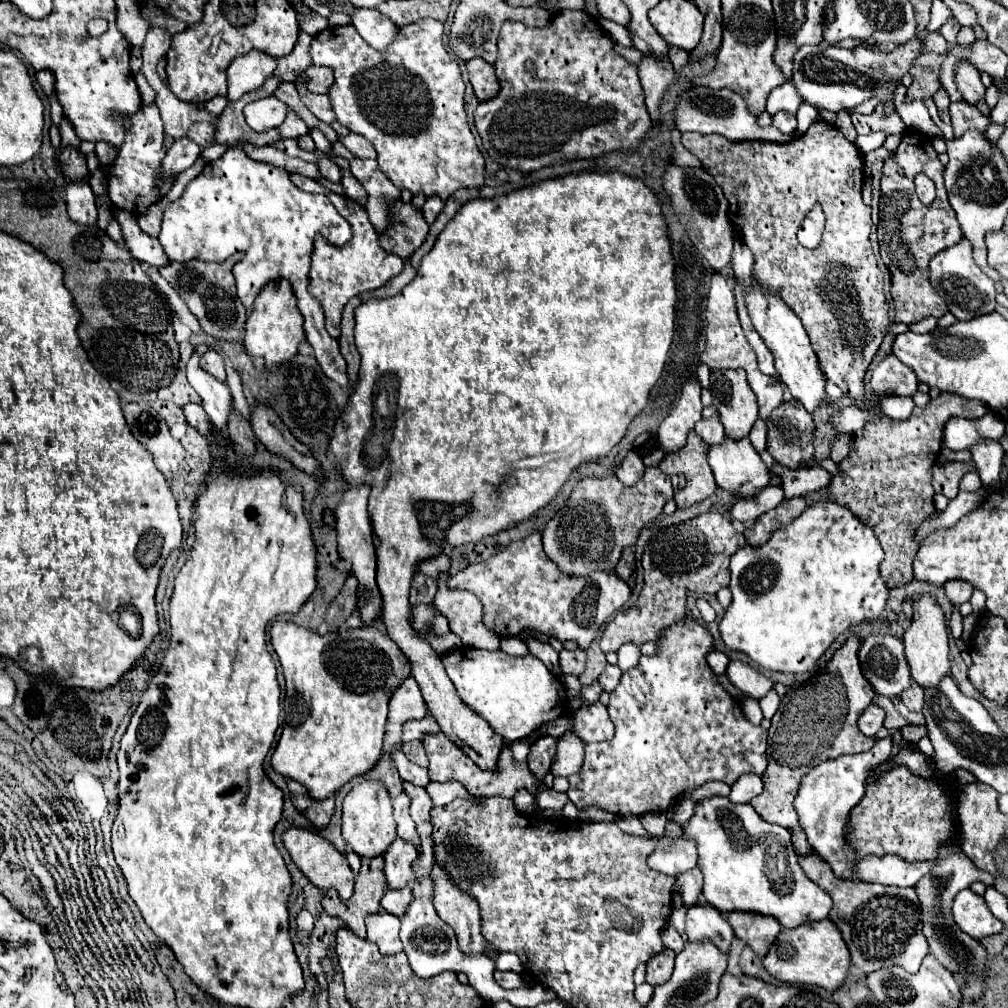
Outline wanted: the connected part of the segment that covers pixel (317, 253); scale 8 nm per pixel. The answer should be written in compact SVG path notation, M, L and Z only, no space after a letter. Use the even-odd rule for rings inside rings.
M293 174L291 176L293 184L297 184L297 188L305 190L305 192L321 192L327 194L333 202L333 206L337 208L339 214L343 214L343 218L351 224L353 228L353 238L349 240L349 244L345 246L333 246L333 244L325 244L323 238L315 240L315 250L313 250L313 262L311 262L311 272L309 272L309 294L313 298L319 300L323 312L325 312L325 326L327 332L333 338L341 336L339 324L341 324L341 312L345 308L345 304L367 290L375 290L381 288L385 282L389 282L393 276L397 276L403 268L403 260L385 252L379 242L377 242L377 232L373 228L373 224L367 218L367 212L363 206L359 204L349 204L345 196L337 196L327 192L321 184L317 184L311 178L305 178L301 174Z

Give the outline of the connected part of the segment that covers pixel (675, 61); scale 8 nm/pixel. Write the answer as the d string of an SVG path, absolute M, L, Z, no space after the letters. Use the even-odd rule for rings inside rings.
M669 46L668 55L676 72L686 64L689 56L688 52L675 46Z

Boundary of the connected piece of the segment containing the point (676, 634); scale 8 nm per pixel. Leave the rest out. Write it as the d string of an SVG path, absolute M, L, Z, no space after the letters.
M685 616L663 630L653 656L641 656L635 668L623 672L607 706L615 724L613 740L587 744L581 772L569 778L571 786L567 796L579 810L587 806L601 806L617 816L667 812L679 794L699 788L709 780L721 780L731 786L743 774L753 772L761 776L765 772L767 730L751 724L743 716L741 704L717 682L717 676L705 662L705 656L713 650L713 636L707 626L693 616Z

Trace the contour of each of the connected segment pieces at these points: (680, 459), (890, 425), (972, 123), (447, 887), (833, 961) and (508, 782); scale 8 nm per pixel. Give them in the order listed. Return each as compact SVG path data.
M691 430L687 444L677 452L669 452L659 464L659 468L669 476L685 476L685 486L679 488L673 496L679 508L687 508L709 498L717 488L713 472L707 464L707 448L709 446L695 434L695 430Z
M951 392L933 398L925 408L915 408L907 420L893 420L885 414L869 420L863 430L853 434L853 448L849 456L839 462L839 472L831 476L831 484L815 494L783 500L777 508L761 514L753 528L745 528L743 536L747 544L761 546L769 540L771 532L789 524L797 518L807 506L819 500L833 500L853 510L853 514L871 526L885 558L881 562L881 578L889 588L903 586L913 580L913 560L919 544L915 542L915 532L923 520L937 514L933 504L933 486L931 486L931 464L939 458L945 422L953 416L977 420L985 416L987 406L981 400L965 400L963 396L953 396Z
M957 102L949 106L951 112L951 126L953 126L953 134L955 138L961 138L967 130L977 128L977 130L987 130L989 126L989 118L983 116L975 106L965 104L965 102Z
M439 866L431 872L433 878L433 904L441 920L445 920L457 934L459 946L467 954L485 952L485 938L481 934L481 916L479 916L479 904L473 896L461 892L445 872L439 870Z
M825 918L799 924L797 928L793 928L793 932L781 930L777 940L771 944L767 956L763 958L763 966L773 978L781 982L821 986L829 992L835 992L849 972L851 958L839 928L829 918Z
M443 732L429 734L423 740L423 744L425 744L427 756L429 756L429 776L431 776L431 780L435 780L435 782L457 780L457 782L461 782L475 796L503 796L503 798L513 798L513 794L519 788L525 788L531 794L535 794L539 790L539 786L543 784L543 782L537 780L537 776L533 776L533 772L529 772L527 762L519 762L517 764L513 760L513 754L511 754L509 746L505 746L501 750L501 754L499 754L499 770L487 772L487 770L481 770L465 752L461 752L461 748L457 748Z

